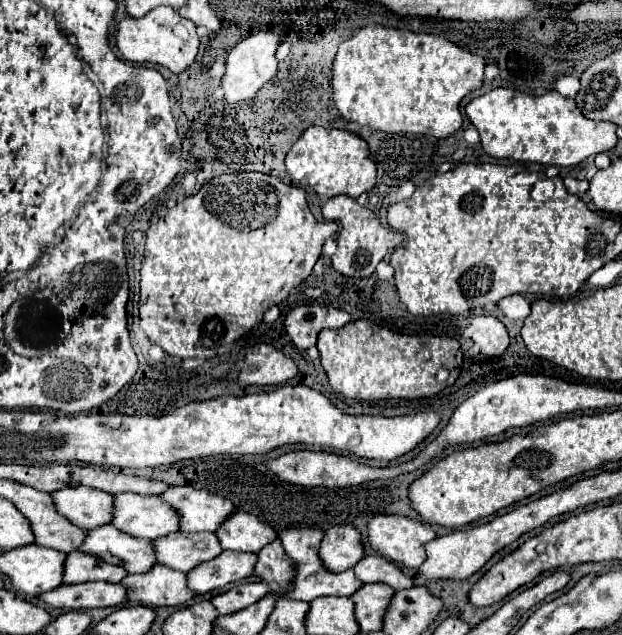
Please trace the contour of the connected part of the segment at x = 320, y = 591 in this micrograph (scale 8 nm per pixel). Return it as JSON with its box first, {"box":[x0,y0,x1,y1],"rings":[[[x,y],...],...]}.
{"box":[280,529,364,601],"rings":[[[284,529],[280,531],[280,541],[286,547],[286,553],[290,559],[296,559],[298,565],[298,575],[296,575],[296,587],[292,587],[292,591],[288,591],[288,595],[284,597],[294,597],[300,601],[312,601],[316,597],[324,597],[324,595],[336,595],[336,597],[350,597],[354,595],[364,583],[360,579],[356,579],[354,569],[348,569],[344,573],[332,573],[328,571],[318,555],[320,543],[324,539],[324,531],[322,529]]]}

